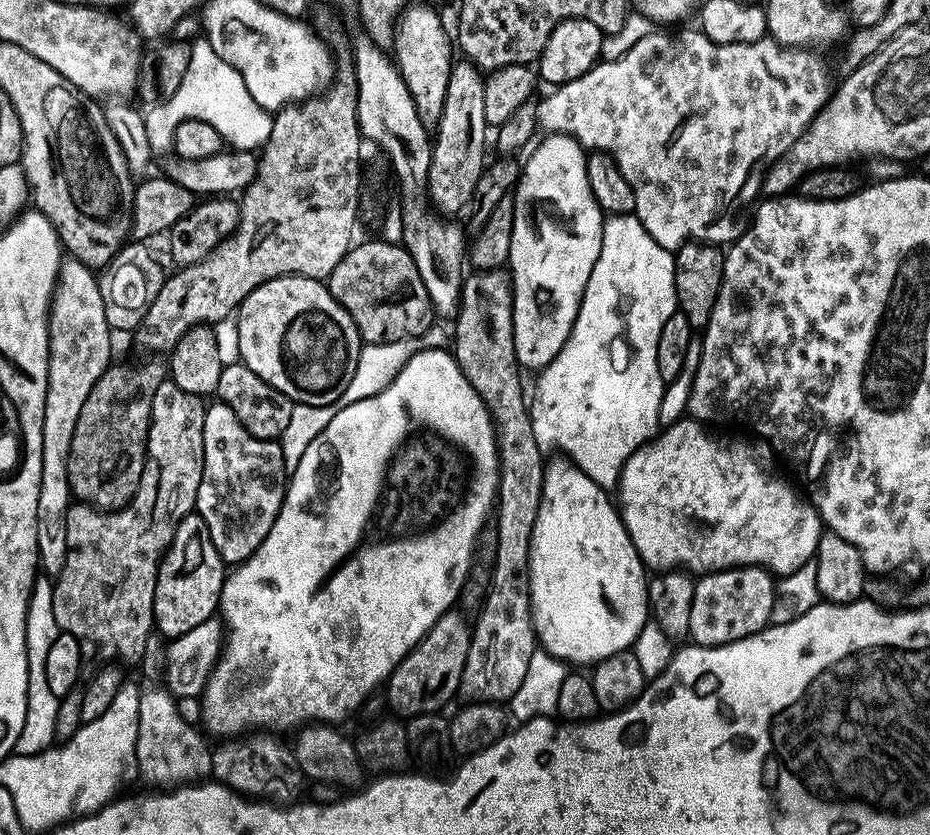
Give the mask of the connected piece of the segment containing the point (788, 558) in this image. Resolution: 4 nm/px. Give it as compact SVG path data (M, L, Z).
M691 418L680 419L675 424L665 427L659 434L653 435L652 439L647 444L642 445L641 448L636 448L634 454L630 454L630 458L626 458L626 462L620 470L618 481L620 521L630 534L645 569L655 570L657 573L683 570L689 574L707 574L711 571L720 572L724 568L750 568L755 566L764 568L767 572L781 577L789 576L791 572L798 570L803 564L809 563L816 555L816 547L822 535L820 516L803 495L800 495L801 497L796 496L795 490L784 481L783 474L776 469L778 460L769 444L757 442L755 439L752 439L753 441L732 440L729 444L723 444L722 441L715 440L704 428L707 427L701 421Z

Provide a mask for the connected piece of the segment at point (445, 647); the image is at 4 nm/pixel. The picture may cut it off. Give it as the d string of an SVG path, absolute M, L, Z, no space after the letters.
M449 610L437 618L434 626L402 658L386 681L388 704L404 718L435 713L440 696L457 695L462 670L468 653L469 633L456 621L455 611Z

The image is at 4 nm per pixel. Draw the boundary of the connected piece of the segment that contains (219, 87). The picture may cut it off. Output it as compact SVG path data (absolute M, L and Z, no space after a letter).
M207 38L191 41L190 47L190 66L186 66L186 74L174 94L163 102L153 103L149 107L152 109L143 113L149 149L153 153L167 153L172 146L172 131L183 120L197 120L206 122L206 126L214 126L221 141L233 149L242 152L263 149L270 138L272 116L260 108L254 98L250 98L250 92L242 82L242 74L238 74L230 62L222 62L222 58L214 54L214 46L210 46Z

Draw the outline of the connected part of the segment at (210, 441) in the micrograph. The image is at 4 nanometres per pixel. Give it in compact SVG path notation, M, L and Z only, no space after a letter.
M212 402L204 408L202 422L202 446L200 447L200 481L196 491L195 511L202 518L208 531L208 543L211 551L216 551L225 565L235 566L248 558L250 554L270 534L274 518L284 501L286 487L286 465L276 440L254 438L229 413L225 404Z

